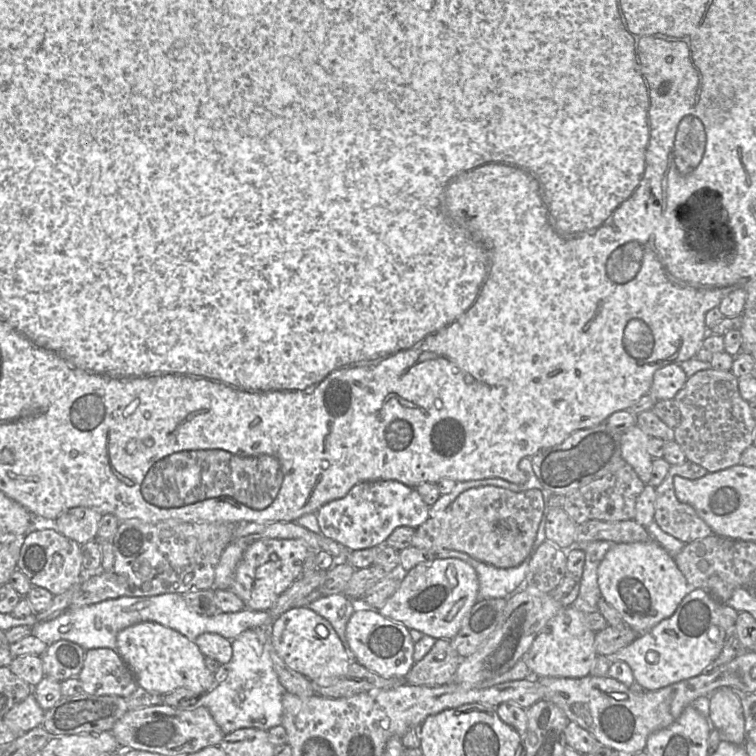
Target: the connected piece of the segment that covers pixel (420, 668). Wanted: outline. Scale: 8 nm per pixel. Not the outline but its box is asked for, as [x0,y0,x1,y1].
[405,639,461,687]

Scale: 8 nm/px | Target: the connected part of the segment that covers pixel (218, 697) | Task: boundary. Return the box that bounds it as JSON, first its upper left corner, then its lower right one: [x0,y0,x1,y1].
[198,625,285,735]

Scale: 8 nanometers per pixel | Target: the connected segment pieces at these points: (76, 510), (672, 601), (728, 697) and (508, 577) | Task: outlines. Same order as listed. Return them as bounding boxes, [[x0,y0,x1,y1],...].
[[51,507,102,545],[597,540,690,634],[709,688,744,746],[435,550,529,600]]

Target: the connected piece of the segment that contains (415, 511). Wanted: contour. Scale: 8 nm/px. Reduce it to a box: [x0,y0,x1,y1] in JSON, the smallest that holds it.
[316,480,429,551]

